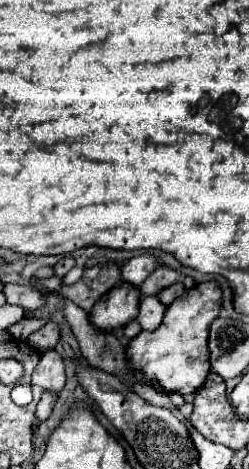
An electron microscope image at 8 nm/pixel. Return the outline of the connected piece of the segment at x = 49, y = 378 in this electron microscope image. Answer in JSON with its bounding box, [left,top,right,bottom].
[32,351,66,393]

